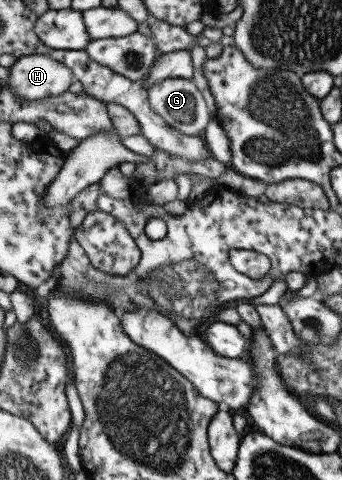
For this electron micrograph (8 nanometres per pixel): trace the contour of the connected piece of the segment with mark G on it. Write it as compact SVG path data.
M175 77L157 81L147 88L147 98L169 126L189 136L201 136L214 117L192 79Z

